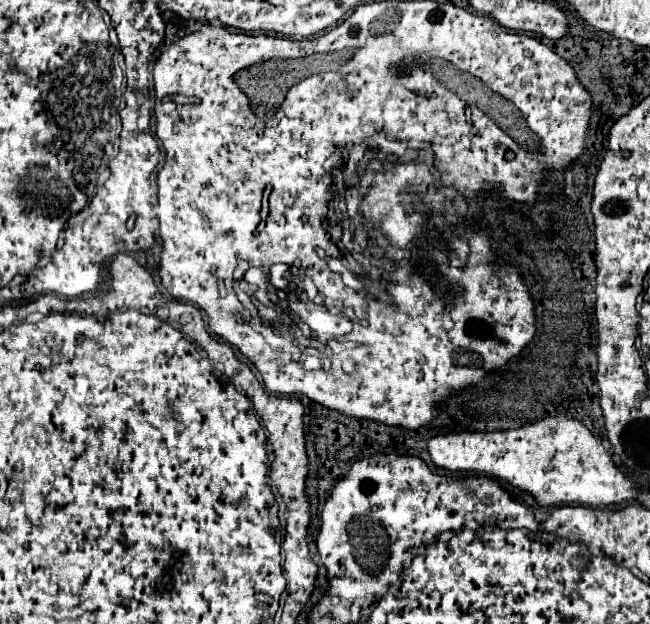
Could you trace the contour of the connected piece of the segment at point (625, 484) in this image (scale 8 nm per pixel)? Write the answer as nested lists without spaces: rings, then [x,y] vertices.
[[[544,418],[530,426],[502,432],[442,434],[428,442],[432,462],[450,472],[474,470],[510,482],[530,492],[542,506],[590,504],[602,506],[628,500],[634,484],[614,466],[604,446],[590,430],[570,418]]]

